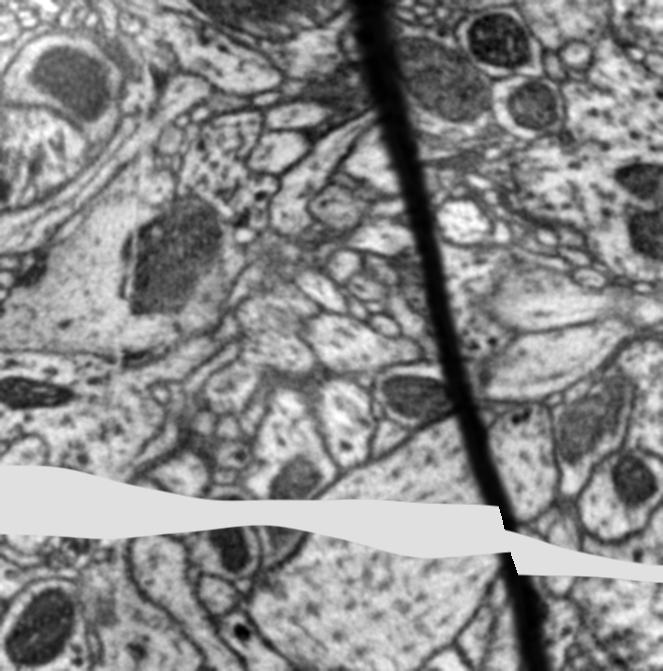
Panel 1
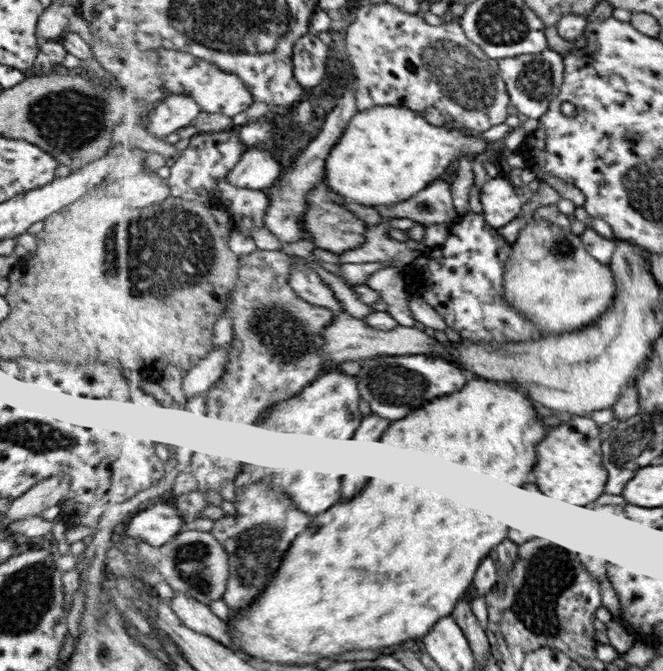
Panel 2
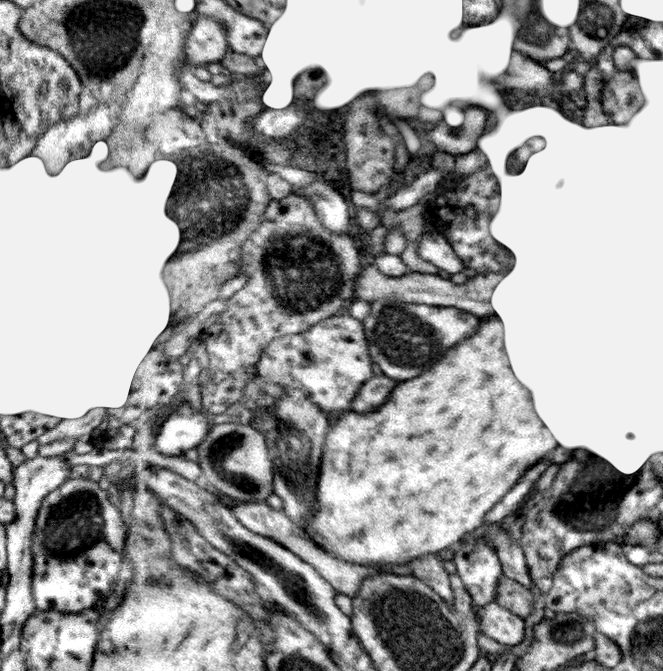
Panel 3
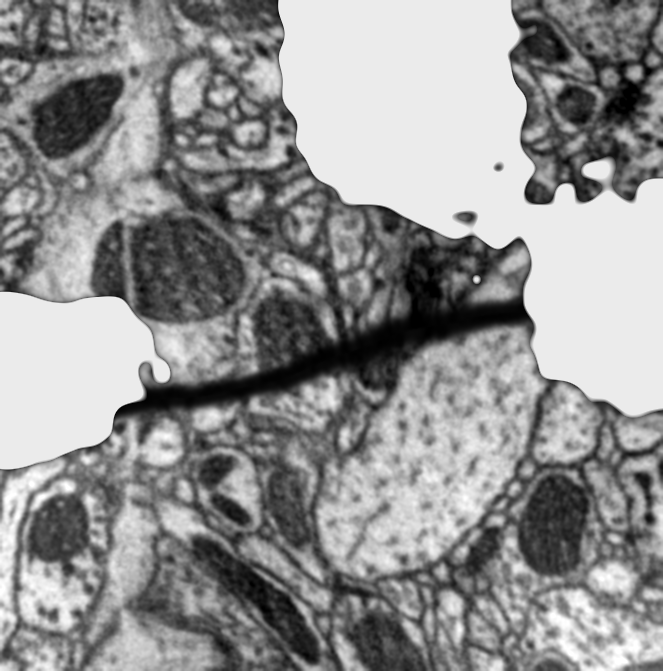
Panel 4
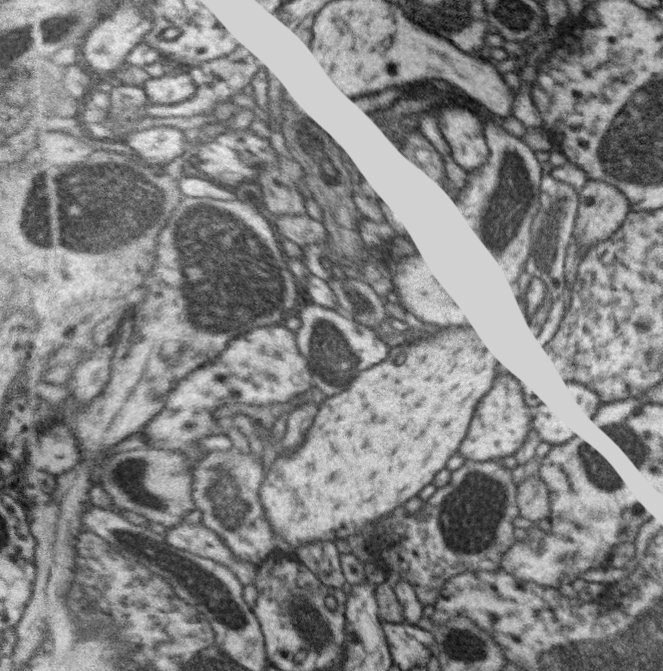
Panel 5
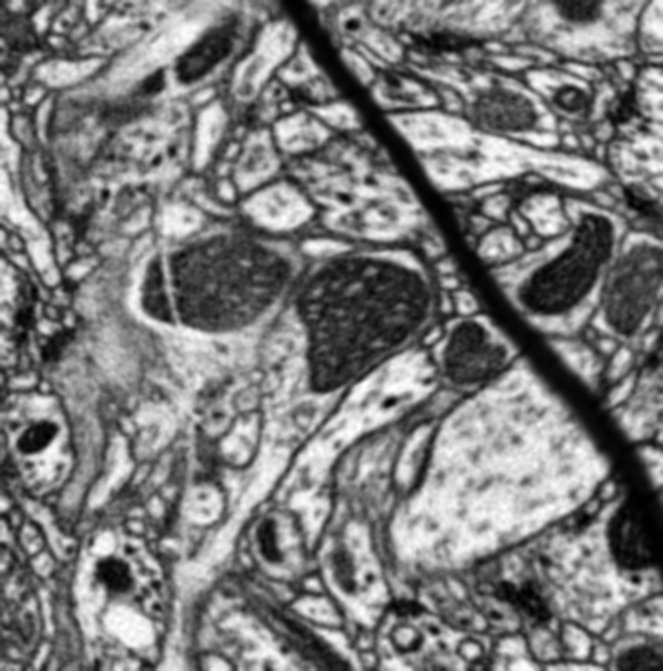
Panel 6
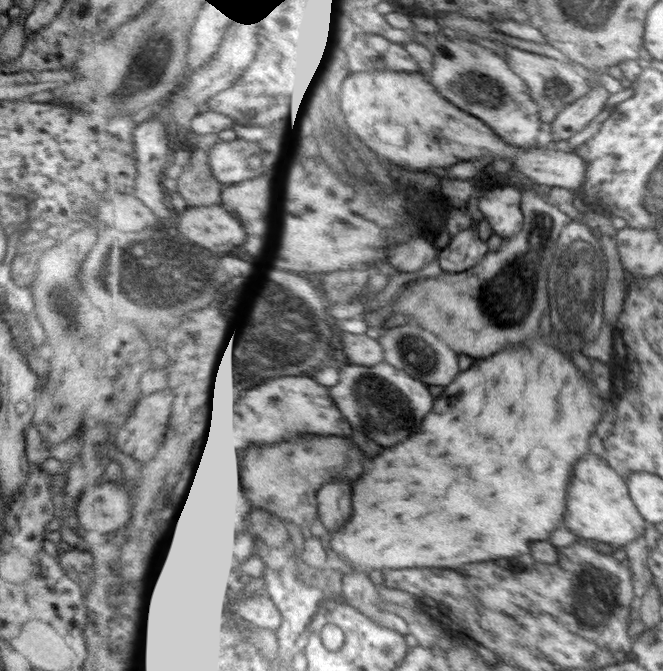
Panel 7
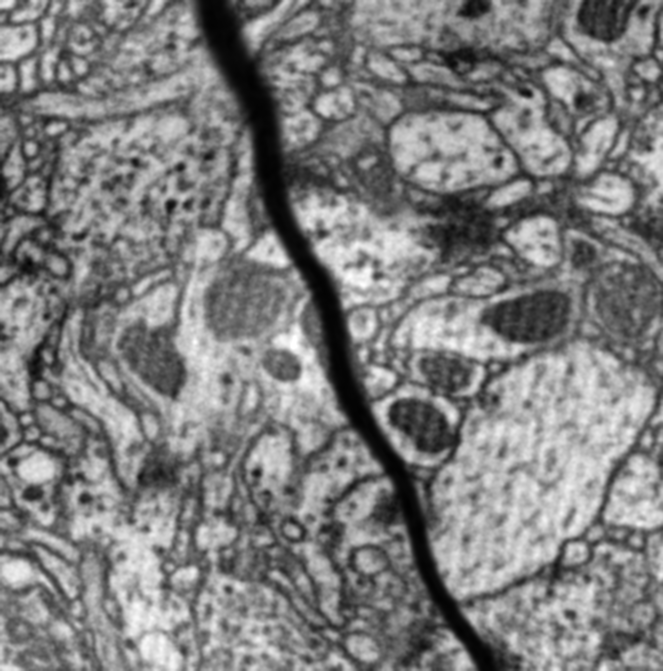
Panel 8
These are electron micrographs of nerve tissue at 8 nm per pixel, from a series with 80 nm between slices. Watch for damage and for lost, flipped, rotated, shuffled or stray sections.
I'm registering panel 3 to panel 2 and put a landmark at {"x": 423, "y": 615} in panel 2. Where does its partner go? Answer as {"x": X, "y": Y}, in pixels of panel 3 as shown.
{"x": 449, "y": 531}

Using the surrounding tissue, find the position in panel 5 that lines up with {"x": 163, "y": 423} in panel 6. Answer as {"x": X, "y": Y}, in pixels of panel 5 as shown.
{"x": 9, "y": 362}

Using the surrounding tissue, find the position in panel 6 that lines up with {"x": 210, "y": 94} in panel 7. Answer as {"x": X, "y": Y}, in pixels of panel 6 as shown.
{"x": 274, "y": 63}

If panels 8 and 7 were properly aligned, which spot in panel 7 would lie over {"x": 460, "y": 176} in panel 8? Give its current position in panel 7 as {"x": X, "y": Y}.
{"x": 423, "y": 141}

